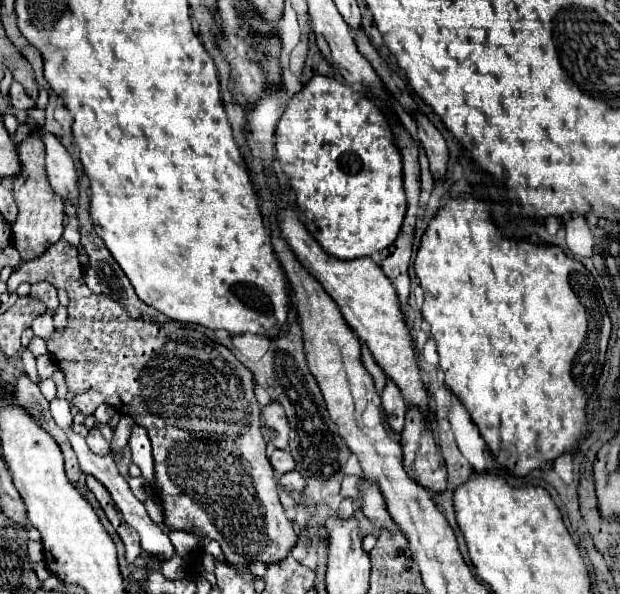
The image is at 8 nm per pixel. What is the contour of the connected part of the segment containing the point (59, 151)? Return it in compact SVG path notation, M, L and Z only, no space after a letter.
M33 132L33 134L39 136L45 144L45 172L53 190L63 200L71 198L73 202L77 202L79 190L77 190L77 170L73 158L53 134L49 132Z

